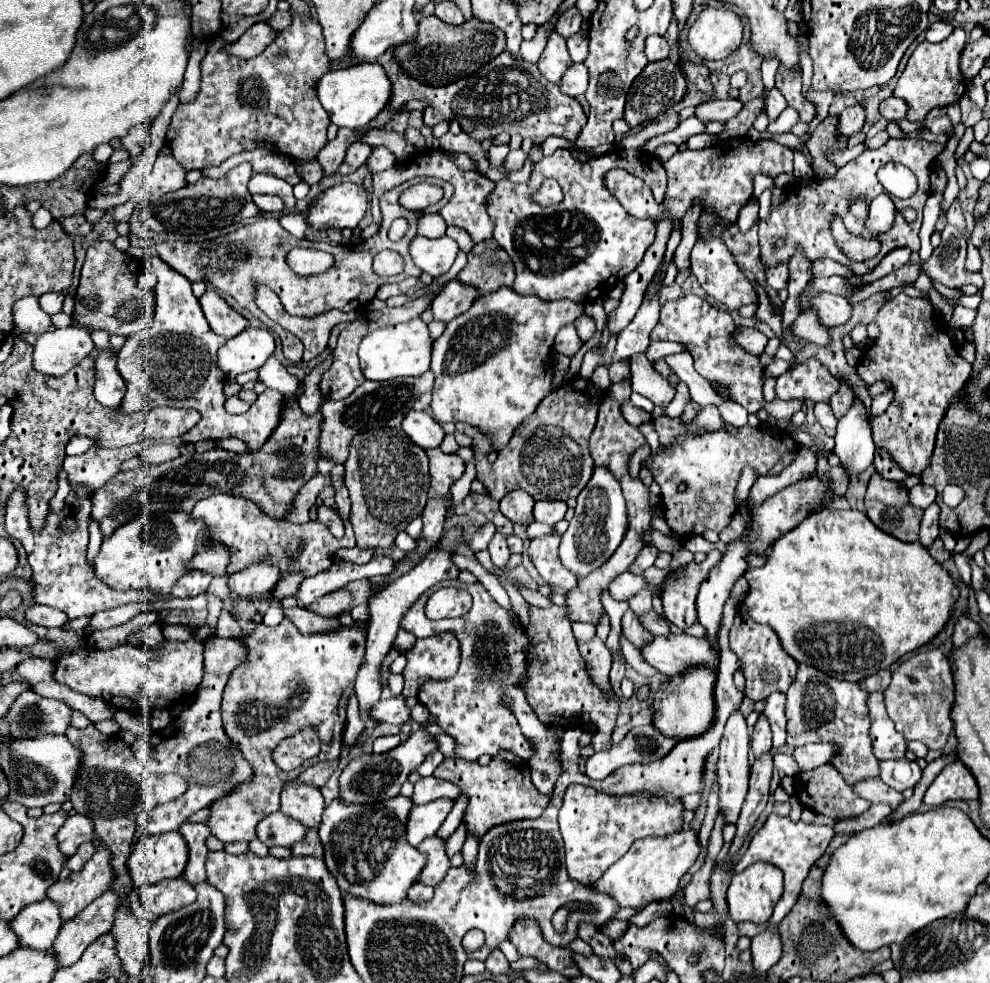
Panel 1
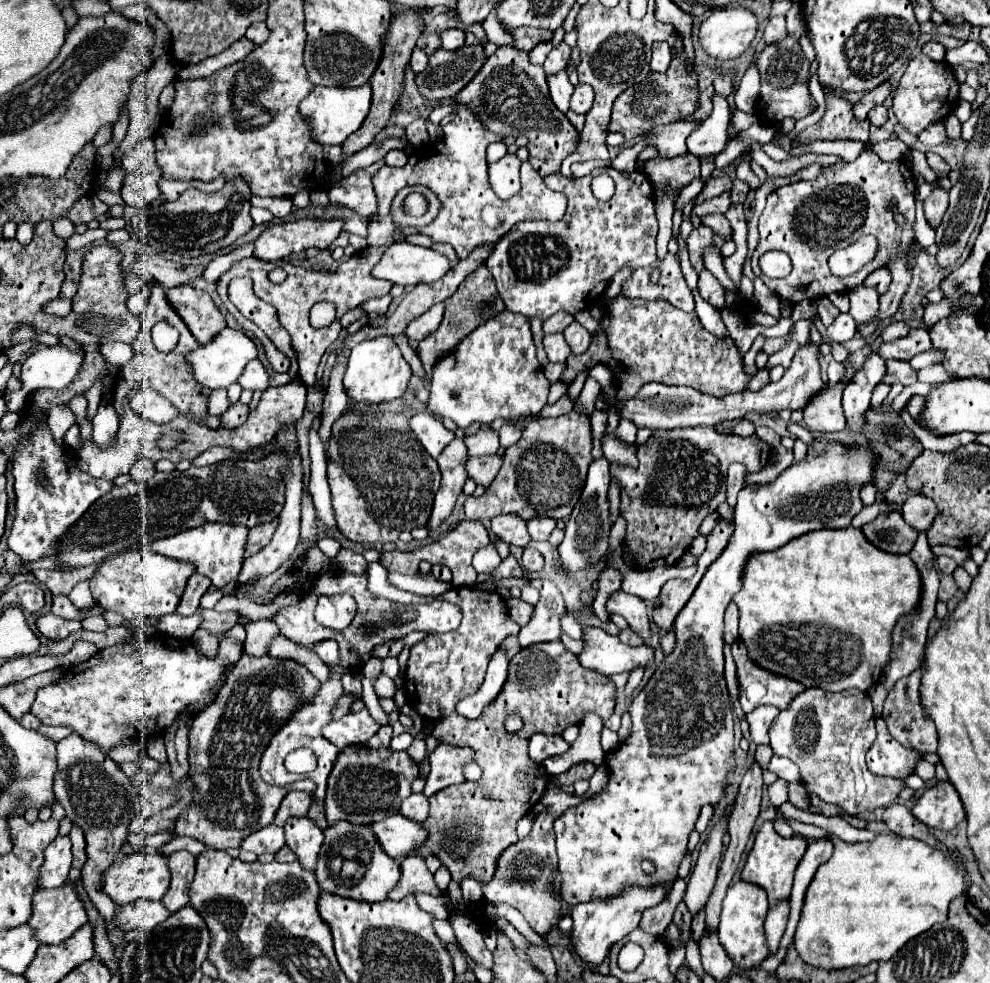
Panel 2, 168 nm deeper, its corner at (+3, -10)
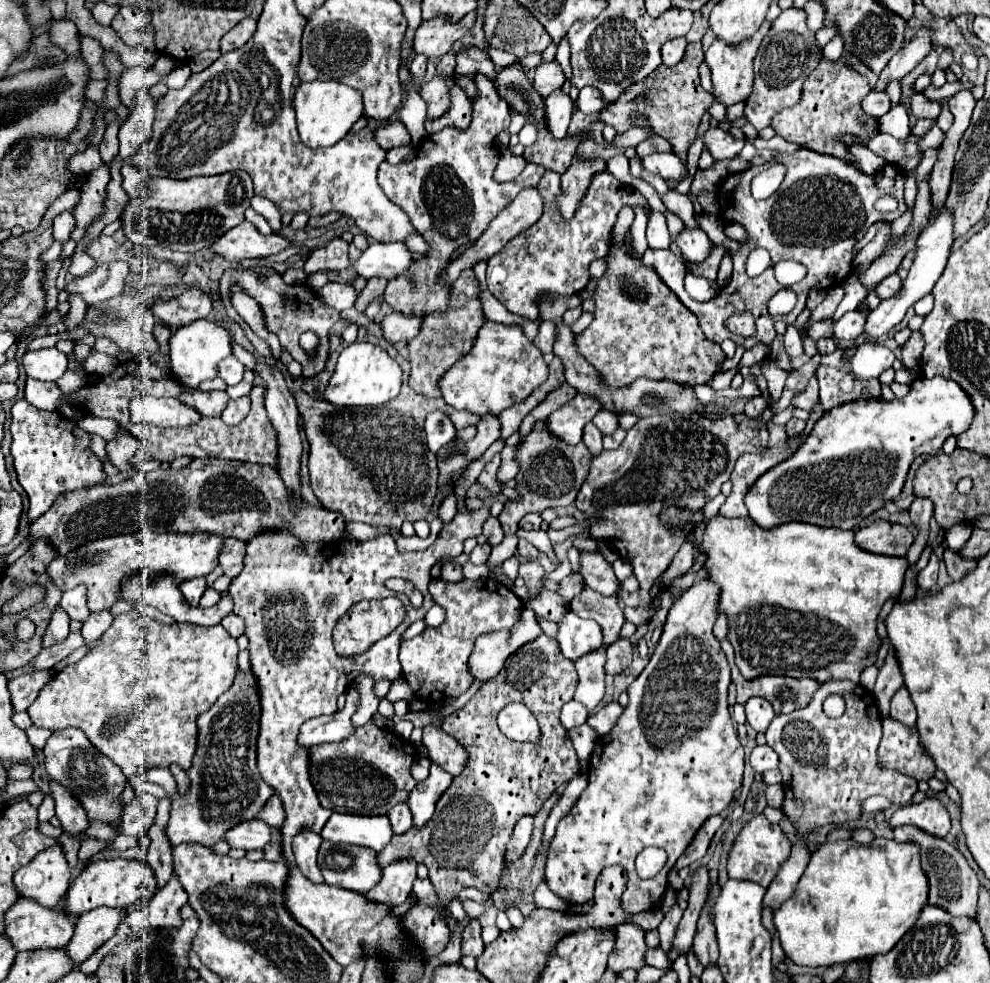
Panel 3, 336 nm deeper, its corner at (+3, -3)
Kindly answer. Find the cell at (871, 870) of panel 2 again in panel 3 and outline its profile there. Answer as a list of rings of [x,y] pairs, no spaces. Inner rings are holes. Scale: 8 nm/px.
[[[873,839],[869,845],[853,841],[823,843],[797,885],[795,895],[773,913],[775,927],[779,929],[781,945],[789,959],[797,965],[831,967],[869,959],[879,953],[889,953],[893,945],[917,923],[929,899],[929,879],[921,867],[921,847],[913,841],[899,843],[895,839]]]

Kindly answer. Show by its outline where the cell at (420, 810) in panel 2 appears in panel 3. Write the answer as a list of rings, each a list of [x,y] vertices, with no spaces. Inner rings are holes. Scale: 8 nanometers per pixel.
[[[401,801],[397,803],[391,811],[389,811],[389,819],[391,819],[391,825],[393,825],[393,831],[399,835],[399,833],[405,833],[413,827],[413,813],[409,809],[409,803],[407,801]]]

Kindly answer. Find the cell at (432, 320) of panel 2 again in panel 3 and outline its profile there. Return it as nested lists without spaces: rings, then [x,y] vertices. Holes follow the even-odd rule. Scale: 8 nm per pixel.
[[[393,311],[391,315],[387,315],[381,321],[385,339],[391,343],[397,341],[409,341],[413,337],[417,337],[417,333],[421,331],[421,323],[425,321],[425,317],[417,317],[417,315],[405,315],[399,311]]]

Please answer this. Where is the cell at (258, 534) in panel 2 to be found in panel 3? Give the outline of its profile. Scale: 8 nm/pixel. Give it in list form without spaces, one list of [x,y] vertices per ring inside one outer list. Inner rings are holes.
[[[229,537],[225,539],[225,545],[223,545],[223,551],[221,551],[221,567],[223,567],[223,573],[229,577],[229,579],[235,579],[241,569],[243,569],[243,557],[245,557],[245,551],[247,551],[247,543],[241,541],[241,539],[235,539],[235,537]]]

